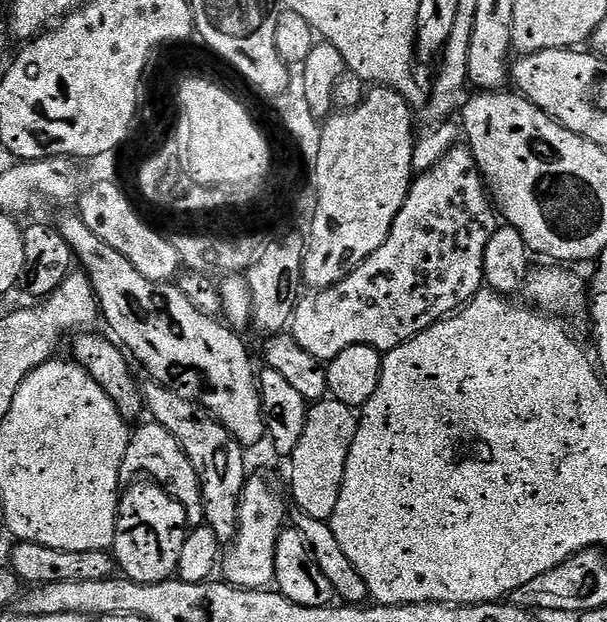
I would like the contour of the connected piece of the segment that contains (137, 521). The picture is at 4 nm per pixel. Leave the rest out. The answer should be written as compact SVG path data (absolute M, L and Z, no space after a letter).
M135 481L128 487L131 488L122 492L115 522L115 565L124 579L160 583L172 578L178 569L181 549L189 532L187 508L154 481Z

